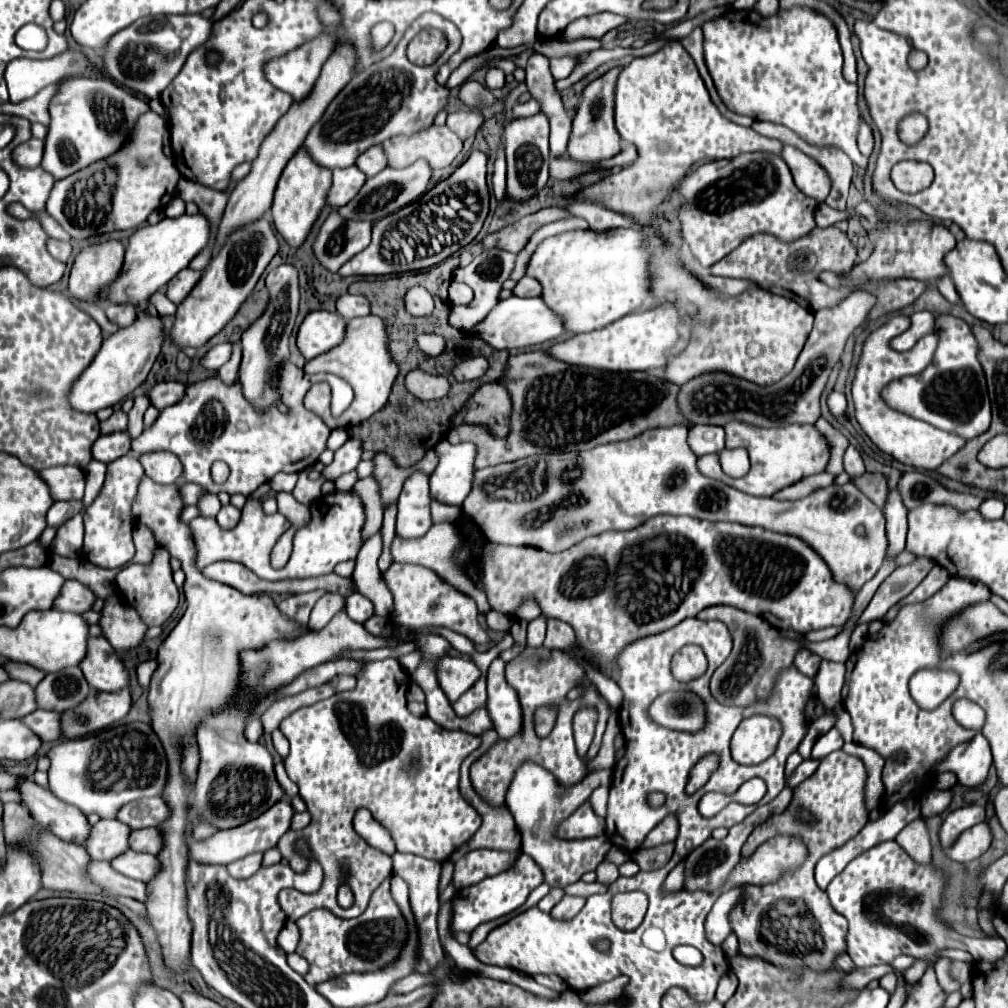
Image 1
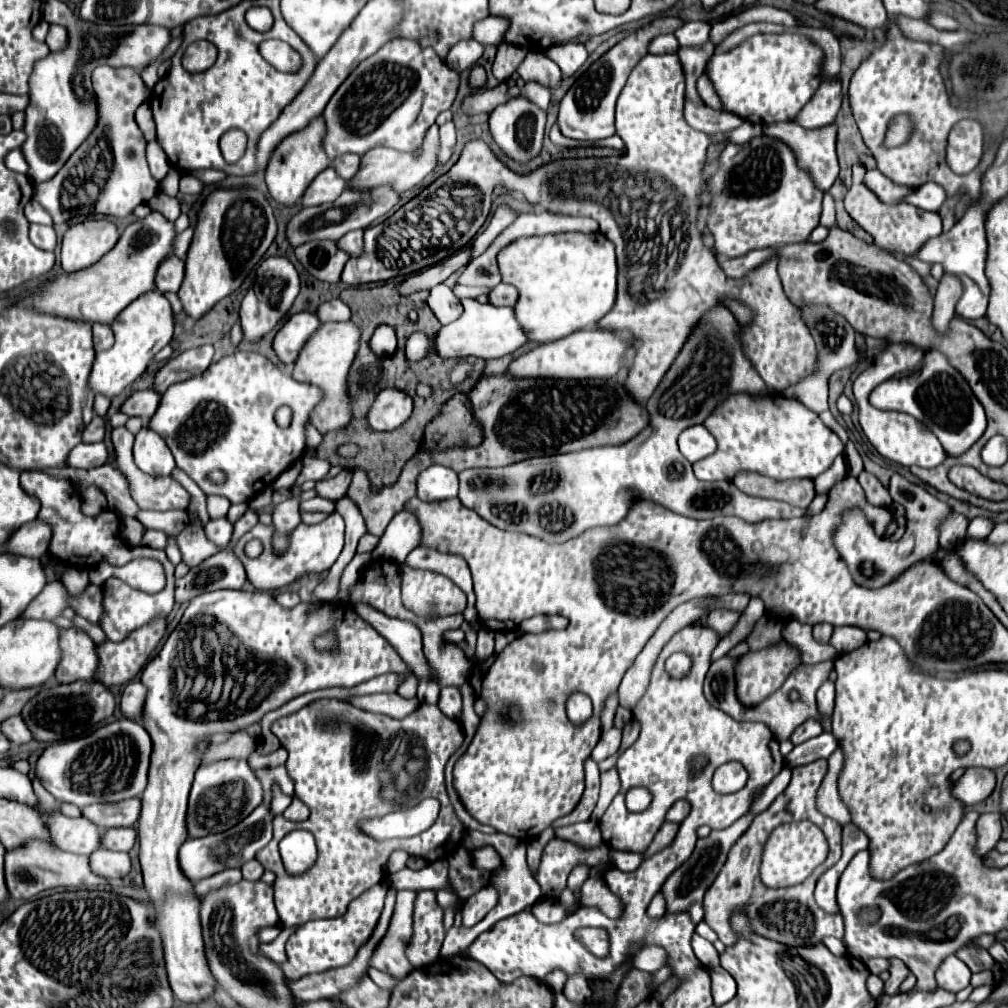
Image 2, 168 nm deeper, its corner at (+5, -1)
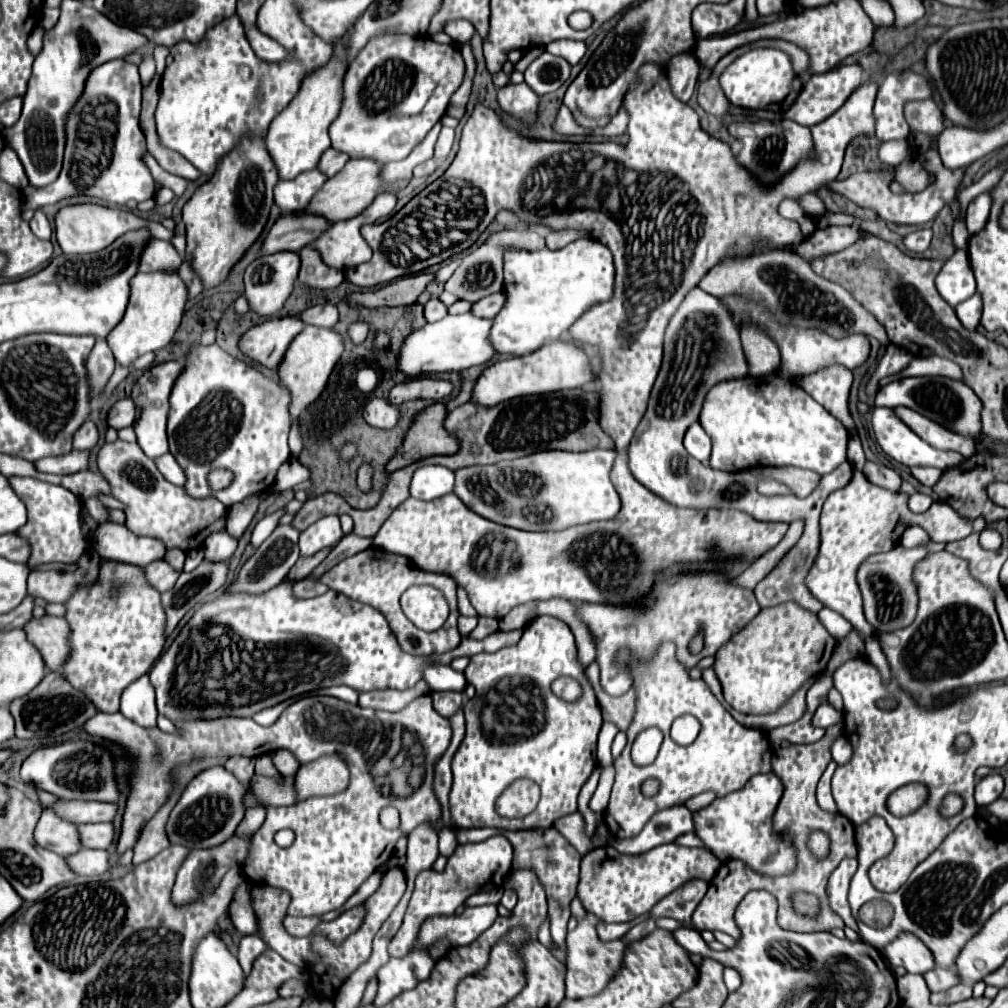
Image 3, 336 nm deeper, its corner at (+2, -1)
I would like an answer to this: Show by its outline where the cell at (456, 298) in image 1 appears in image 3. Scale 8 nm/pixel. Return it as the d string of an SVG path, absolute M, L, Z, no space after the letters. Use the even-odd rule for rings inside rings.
M474 313L450 315L438 323L428 323L404 341L398 365L408 377L418 377L422 373L464 371L468 367L486 363L496 355L496 349L490 347L490 329L492 321L474 317Z

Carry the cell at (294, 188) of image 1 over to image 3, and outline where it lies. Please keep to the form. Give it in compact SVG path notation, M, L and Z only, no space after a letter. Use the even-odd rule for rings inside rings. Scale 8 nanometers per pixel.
M336 43L332 61L326 67L320 67L312 75L308 75L298 95L292 99L292 103L270 123L266 135L266 149L282 181L292 181L294 177L298 177L298 173L316 169L322 153L330 147L328 127L338 117L342 101L342 77L346 71L342 57L344 57L344 45Z

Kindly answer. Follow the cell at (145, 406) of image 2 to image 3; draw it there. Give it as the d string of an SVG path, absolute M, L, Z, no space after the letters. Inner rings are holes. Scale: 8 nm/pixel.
M132 397L120 399L110 411L108 411L108 425L114 429L128 427L136 421L136 405Z

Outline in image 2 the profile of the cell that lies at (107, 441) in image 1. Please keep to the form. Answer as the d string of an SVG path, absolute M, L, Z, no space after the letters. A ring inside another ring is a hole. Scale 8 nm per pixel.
M79 443L67 455L67 467L75 469L91 469L101 467L105 463L107 463L107 449L103 443L91 443L91 445Z

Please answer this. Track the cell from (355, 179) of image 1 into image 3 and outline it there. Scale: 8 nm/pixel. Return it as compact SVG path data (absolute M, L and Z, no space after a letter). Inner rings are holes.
M320 169L300 173L292 181L278 181L278 185L274 187L274 201L284 213L304 211L326 181L328 177L320 173Z

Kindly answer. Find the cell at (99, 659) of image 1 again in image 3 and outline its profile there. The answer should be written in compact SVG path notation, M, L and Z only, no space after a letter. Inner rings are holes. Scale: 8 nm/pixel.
M46 615L42 619L32 619L26 627L28 639L40 649L46 667L50 671L60 671L70 657L70 627L66 619Z

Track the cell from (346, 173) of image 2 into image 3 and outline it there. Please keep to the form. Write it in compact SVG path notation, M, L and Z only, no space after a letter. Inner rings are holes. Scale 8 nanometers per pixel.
M328 149L322 159L320 159L320 165L318 169L322 173L326 173L328 177L334 177L338 171L344 169L344 165L350 161L350 157L346 157L346 153L338 153L336 149Z

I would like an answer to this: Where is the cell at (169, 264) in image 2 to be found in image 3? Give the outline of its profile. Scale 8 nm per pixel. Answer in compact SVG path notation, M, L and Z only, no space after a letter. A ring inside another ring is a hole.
M152 239L140 259L142 273L176 273L182 265L182 257L176 253L170 241Z

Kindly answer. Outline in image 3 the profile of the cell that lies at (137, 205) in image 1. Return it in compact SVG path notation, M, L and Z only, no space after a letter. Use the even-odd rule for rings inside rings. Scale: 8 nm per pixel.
M114 59L108 61L100 67L96 67L88 81L86 81L86 89L84 95L80 97L78 105L72 109L68 125L66 125L66 155L64 155L64 167L62 173L58 175L58 179L42 189L34 189L32 185L24 189L24 205L26 209L40 209L44 205L56 205L62 199L72 199L76 195L88 195L88 197L96 197L108 205L114 207L124 207L128 201L146 201L154 197L154 179L150 175L150 169L146 167L146 163L142 161L144 153L146 153L146 141L144 141L144 133L140 131L140 112L142 103L142 84L138 67L124 61L124 59ZM98 145L114 145L112 151L112 159L108 163L108 167L98 173Z

